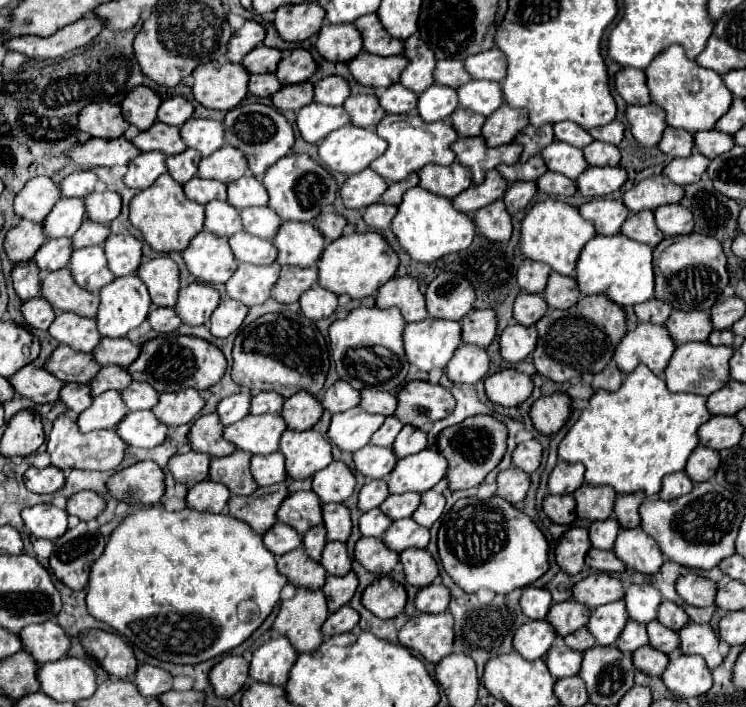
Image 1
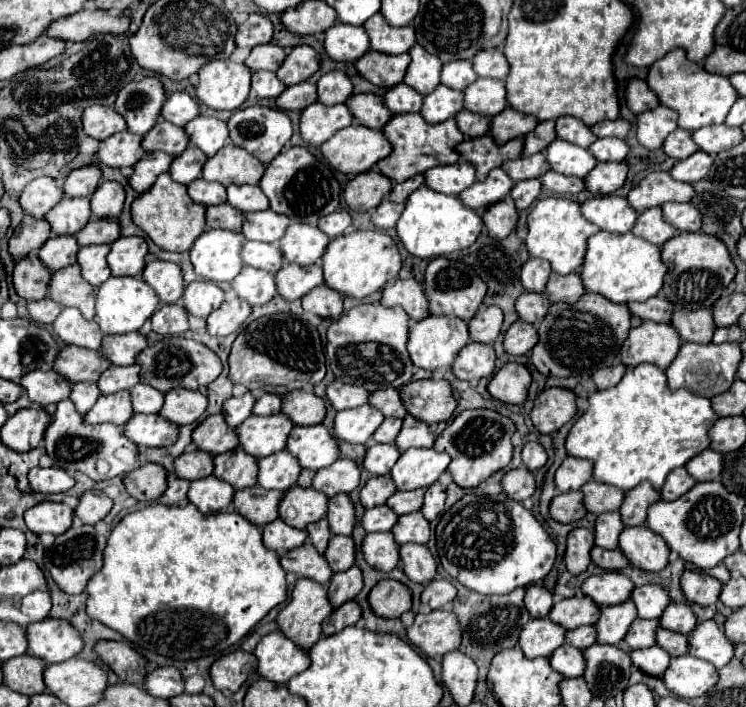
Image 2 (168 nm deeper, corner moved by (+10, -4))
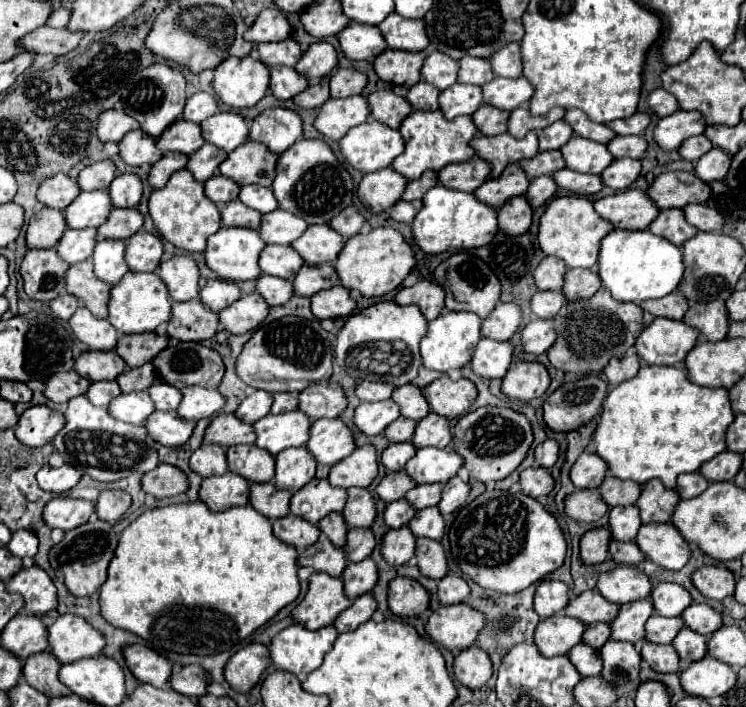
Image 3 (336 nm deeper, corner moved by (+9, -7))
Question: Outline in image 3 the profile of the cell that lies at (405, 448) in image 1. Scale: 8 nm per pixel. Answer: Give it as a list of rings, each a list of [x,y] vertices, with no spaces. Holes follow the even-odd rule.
[[[431,412],[427,418],[417,422],[417,430],[411,438],[411,442],[417,448],[425,448],[425,446],[435,446],[435,448],[447,448],[451,444],[453,436],[451,436],[451,426],[449,426],[449,418],[439,416],[435,412]]]

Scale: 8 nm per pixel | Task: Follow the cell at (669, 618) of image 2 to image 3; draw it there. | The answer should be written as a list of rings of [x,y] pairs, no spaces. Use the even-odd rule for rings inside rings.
[[[691,604],[681,618],[691,630],[703,636],[711,636],[715,630],[723,626],[723,614],[711,608],[709,604]]]

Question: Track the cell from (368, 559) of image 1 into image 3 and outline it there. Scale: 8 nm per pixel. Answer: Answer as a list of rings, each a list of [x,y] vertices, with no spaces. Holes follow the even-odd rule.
[[[409,526],[389,530],[381,542],[381,554],[391,566],[401,566],[413,558],[415,542],[417,538],[413,536]]]

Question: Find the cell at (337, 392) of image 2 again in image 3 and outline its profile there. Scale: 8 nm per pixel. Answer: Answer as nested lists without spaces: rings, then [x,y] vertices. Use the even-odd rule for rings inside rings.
[[[363,380],[357,386],[355,394],[357,394],[359,400],[373,402],[373,400],[387,400],[387,398],[391,398],[393,390],[395,390],[395,386],[389,384],[389,382],[369,382],[369,380]]]

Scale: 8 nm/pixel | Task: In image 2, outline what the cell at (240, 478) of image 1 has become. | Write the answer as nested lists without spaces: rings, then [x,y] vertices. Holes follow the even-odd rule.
[[[236,447],[214,457],[214,477],[230,483],[234,489],[252,487],[256,485],[256,461],[242,447]]]

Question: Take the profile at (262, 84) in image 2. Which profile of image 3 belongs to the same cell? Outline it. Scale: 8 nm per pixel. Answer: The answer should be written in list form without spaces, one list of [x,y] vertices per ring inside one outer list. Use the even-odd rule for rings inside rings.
[[[287,66],[271,68],[269,88],[279,100],[289,100],[299,92],[303,92],[307,86],[309,86],[309,80],[303,74],[299,74],[295,68],[287,68]]]

